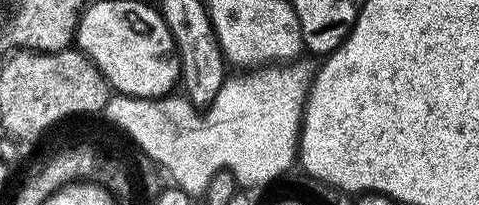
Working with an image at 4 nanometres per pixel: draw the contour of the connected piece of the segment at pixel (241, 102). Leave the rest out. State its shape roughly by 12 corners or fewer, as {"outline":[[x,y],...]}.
{"outline":[[314,68],[228,76],[195,128],[206,174],[243,189],[299,155]]}

